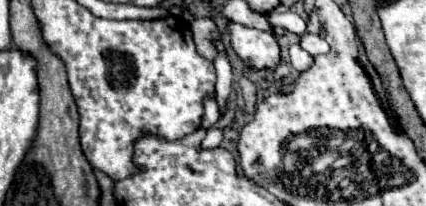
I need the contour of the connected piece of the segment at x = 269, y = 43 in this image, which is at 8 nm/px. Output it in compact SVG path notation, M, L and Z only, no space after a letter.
M237 23L229 25L229 33L235 53L241 59L247 59L255 69L275 67L279 63L279 45L271 33Z

